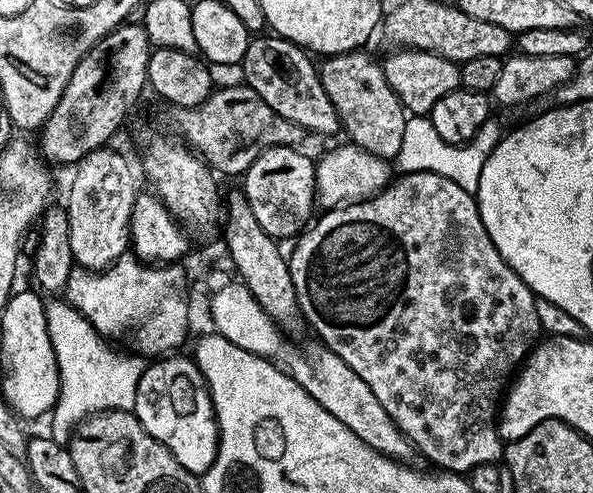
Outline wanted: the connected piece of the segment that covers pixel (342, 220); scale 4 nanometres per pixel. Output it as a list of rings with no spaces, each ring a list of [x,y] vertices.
[[[421,170],[419,174],[406,172],[401,176],[403,178],[399,182],[398,179],[391,181],[385,190],[372,198],[325,211],[321,215],[323,218],[318,223],[315,221],[293,243],[294,251],[289,251],[292,284],[296,288],[298,309],[305,325],[307,322],[322,337],[319,338],[321,345],[336,352],[336,356],[340,356],[340,360],[344,360],[344,364],[348,364],[348,368],[352,368],[352,372],[356,372],[356,376],[360,376],[360,380],[364,380],[364,384],[372,388],[372,396],[376,396],[376,400],[384,404],[384,412],[388,412],[396,428],[400,428],[400,432],[410,441],[411,447],[417,453],[419,450],[428,461],[435,462],[438,465],[435,467],[443,471],[469,472],[480,464],[497,463],[503,457],[504,439],[498,432],[497,424],[500,417],[500,403],[503,401],[508,383],[515,377],[519,367],[525,363],[542,334],[540,316],[536,316],[534,303],[536,295],[500,256],[496,244],[492,244],[488,228],[484,228],[484,220],[480,220],[478,199],[475,195],[464,192],[460,184],[452,184],[452,180],[436,176],[432,172]]]

